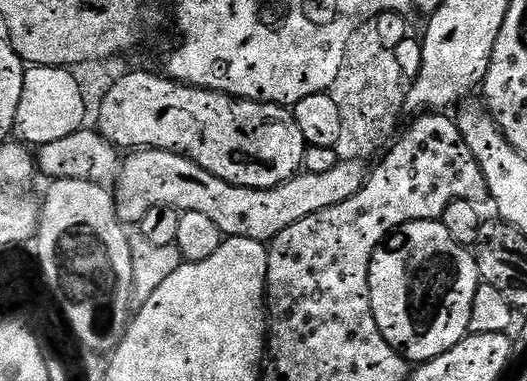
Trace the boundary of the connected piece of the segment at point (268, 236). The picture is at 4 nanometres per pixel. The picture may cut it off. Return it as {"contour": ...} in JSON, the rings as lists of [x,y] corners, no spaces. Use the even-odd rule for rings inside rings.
{"contour":[[[140,150],[131,153],[123,161],[113,183],[112,193],[118,219],[123,224],[141,224],[148,208],[171,206],[180,212],[200,212],[203,216],[210,217],[223,235],[269,244],[277,234],[284,232],[284,228],[292,228],[292,224],[316,212],[324,212],[324,208],[344,204],[344,200],[356,196],[356,192],[360,192],[368,177],[366,165],[362,160],[339,161],[336,168],[328,172],[299,172],[284,184],[267,190],[257,190],[228,184],[212,176],[212,172],[204,172],[200,164],[179,154],[167,150]]]}

